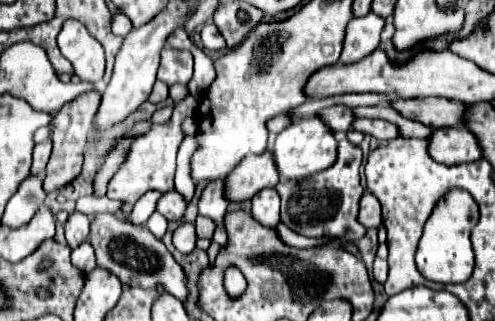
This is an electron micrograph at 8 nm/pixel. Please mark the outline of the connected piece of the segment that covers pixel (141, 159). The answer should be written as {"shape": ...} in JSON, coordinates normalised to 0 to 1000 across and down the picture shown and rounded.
{"shape":[[[378,296],[370,315],[362,315],[354,327],[354,346],[349,346],[349,364],[337,389],[321,389],[321,383],[309,383],[301,396],[301,408],[285,414],[285,421],[273,421],[269,427],[269,445],[261,458],[261,477],[253,489],[253,502],[240,514],[236,539],[220,558],[220,576],[216,576],[216,614],[228,620],[228,626],[244,626],[244,657],[248,664],[265,664],[269,639],[277,632],[277,620],[305,595],[305,589],[317,589],[317,595],[349,595],[349,551],[354,551],[354,483],[358,483],[358,464],[370,439],[370,402],[366,402],[366,383],[374,377],[374,364],[390,358],[394,340],[398,340],[398,302],[402,296]]]}

